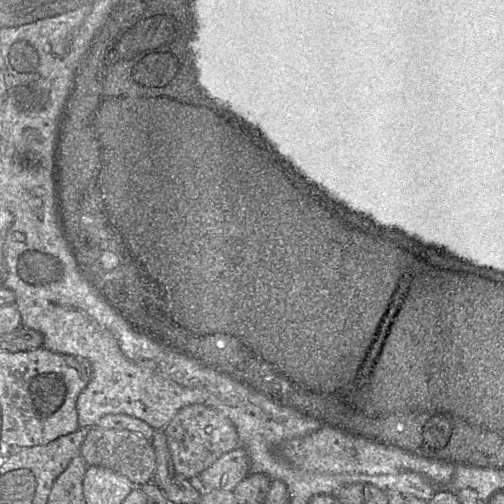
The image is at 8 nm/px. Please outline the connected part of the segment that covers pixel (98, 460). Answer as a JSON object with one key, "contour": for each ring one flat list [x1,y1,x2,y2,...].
{"contour":[[90,428,79,454,88,467,99,466,111,469,126,476,135,487,152,482,155,476,156,455,152,442,135,432]]}

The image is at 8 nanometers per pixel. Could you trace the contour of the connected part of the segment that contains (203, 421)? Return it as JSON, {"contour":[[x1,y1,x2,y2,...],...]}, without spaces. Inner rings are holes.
{"contour":[[201,404,183,407,163,430,175,473,188,480,196,479,217,459,240,445,232,421,218,409]]}

